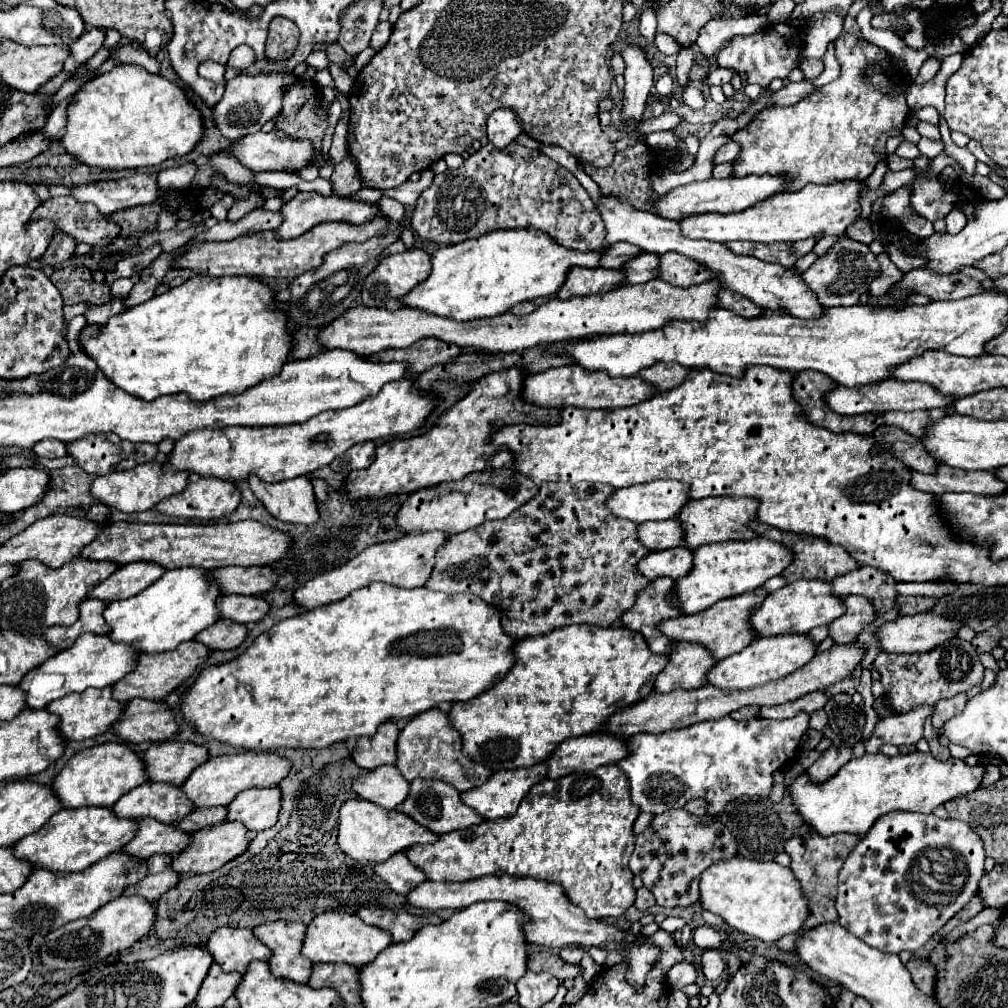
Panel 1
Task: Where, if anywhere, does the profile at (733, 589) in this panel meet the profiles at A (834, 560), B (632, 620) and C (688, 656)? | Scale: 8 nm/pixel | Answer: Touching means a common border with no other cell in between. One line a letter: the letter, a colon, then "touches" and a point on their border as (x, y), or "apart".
A: touches (790, 561)
B: touches (676, 601)
C: apart

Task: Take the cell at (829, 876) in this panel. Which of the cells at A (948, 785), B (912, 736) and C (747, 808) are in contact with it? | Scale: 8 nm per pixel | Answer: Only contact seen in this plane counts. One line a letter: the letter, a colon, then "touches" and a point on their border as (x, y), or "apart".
A: touches (835, 833)
B: apart
C: touches (787, 840)

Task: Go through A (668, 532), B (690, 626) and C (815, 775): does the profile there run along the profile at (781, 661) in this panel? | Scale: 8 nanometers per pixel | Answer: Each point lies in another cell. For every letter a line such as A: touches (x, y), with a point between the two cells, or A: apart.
A: apart
B: touches (739, 651)
C: apart

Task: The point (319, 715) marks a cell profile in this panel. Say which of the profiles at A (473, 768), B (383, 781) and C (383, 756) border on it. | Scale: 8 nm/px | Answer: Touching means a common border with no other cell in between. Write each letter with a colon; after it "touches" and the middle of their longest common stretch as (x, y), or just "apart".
A: touches (425, 711)
B: apart
C: touches (376, 730)

